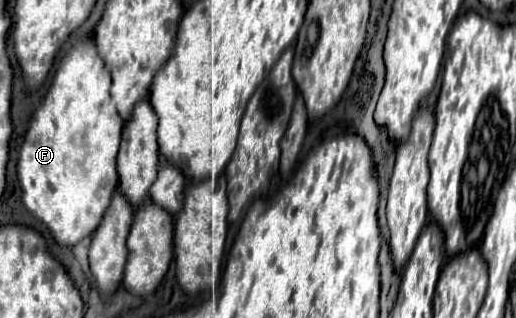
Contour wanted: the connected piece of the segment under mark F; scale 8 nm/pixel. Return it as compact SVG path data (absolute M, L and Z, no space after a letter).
M87 38L85 42L75 44L59 62L53 84L43 98L43 104L35 110L23 146L19 150L17 176L23 188L23 204L37 220L41 220L49 228L53 240L59 246L71 248L99 226L119 184L115 158L121 142L123 120L119 118L115 104L111 102L109 86L111 76L107 66L103 64L103 58L97 52L95 40Z

